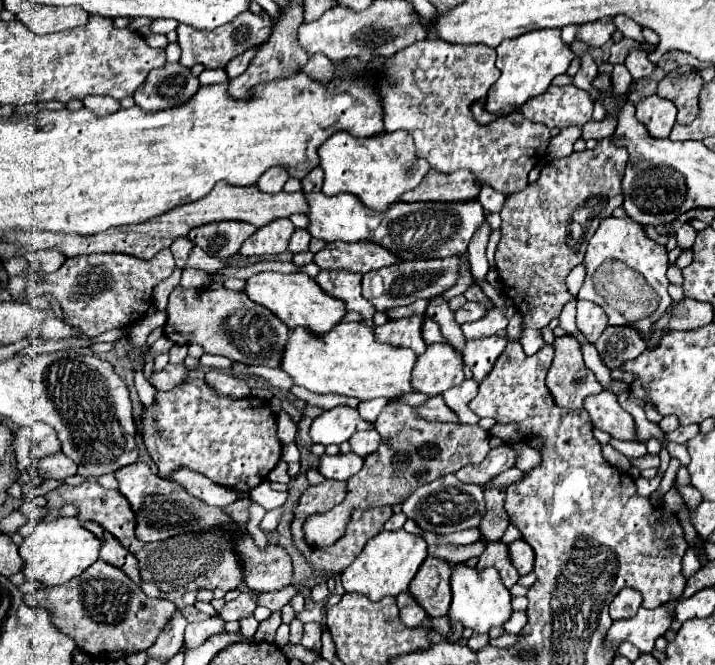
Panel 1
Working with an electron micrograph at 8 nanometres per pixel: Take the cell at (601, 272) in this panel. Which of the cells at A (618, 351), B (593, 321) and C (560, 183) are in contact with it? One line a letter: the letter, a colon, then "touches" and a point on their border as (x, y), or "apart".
A: touches (633, 326)
B: touches (596, 303)
C: touches (592, 235)

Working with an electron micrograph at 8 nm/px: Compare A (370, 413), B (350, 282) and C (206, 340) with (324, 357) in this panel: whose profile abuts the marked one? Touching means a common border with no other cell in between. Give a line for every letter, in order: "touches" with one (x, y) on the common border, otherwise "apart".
A: touches (376, 397)
B: touches (366, 326)
C: touches (283, 347)

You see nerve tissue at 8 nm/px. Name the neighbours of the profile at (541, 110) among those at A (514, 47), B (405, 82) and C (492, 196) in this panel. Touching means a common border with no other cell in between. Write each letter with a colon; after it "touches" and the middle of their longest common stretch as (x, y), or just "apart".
A: touches (535, 95)
B: touches (533, 121)
C: apart

